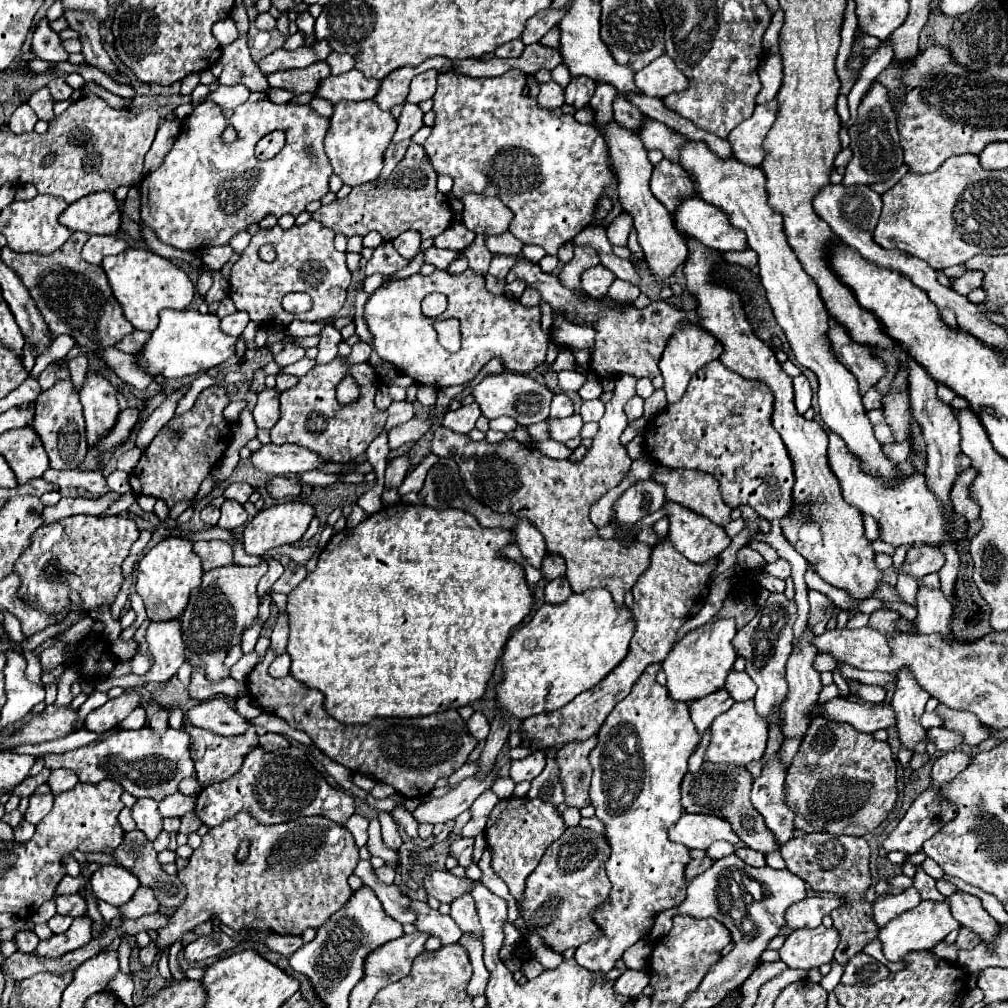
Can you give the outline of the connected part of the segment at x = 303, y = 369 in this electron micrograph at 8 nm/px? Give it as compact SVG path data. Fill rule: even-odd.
M304 357L300 361L288 365L281 369L280 373L287 373L291 375L295 375L297 377L301 377L305 375L310 369L312 369L316 365L316 361Z

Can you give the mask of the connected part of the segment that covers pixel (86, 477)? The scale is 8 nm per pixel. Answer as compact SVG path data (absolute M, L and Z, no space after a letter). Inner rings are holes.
M47 469L43 479L61 489L83 487L89 493L93 493L95 497L103 497L109 493L107 479L101 475L101 471L75 471L75 473L67 471L67 473L63 473L63 471L55 471L55 469Z

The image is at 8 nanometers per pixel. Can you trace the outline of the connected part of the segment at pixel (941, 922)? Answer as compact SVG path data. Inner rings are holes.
M921 901L917 907L903 911L901 915L893 917L881 931L879 931L879 941L883 943L883 955L889 961L899 961L911 951L929 951L933 949L939 941L943 941L953 929L959 929L961 925L955 921L949 909L949 901Z

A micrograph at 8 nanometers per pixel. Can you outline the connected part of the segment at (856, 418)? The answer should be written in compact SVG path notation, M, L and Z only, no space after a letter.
M645 117L643 121L643 129L639 129L639 137L647 151L659 149L667 159L675 159L691 175L695 175L697 187L701 191L701 199L725 211L729 215L731 225L745 233L749 247L759 257L757 267L759 267L761 283L767 293L767 301L773 309L777 323L785 331L787 341L791 343L791 351L795 359L799 361L799 365L811 369L819 379L819 409L823 423L845 441L849 453L861 461L863 471L867 471L871 477L879 477L885 485L899 485L899 481L903 481L905 475L901 475L897 465L887 459L887 455L883 453L883 445L875 439L873 425L861 403L855 377L843 365L839 365L839 361L835 361L835 355L831 353L831 345L827 339L829 313L825 309L825 303L821 301L815 281L807 275L807 271L803 269L797 255L787 243L787 237L783 233L781 213L773 211L767 203L765 173L759 167L741 165L735 159L723 161L717 155L713 155L705 143L689 141L679 133L675 133L673 129L669 129L667 125L653 121L649 117Z

